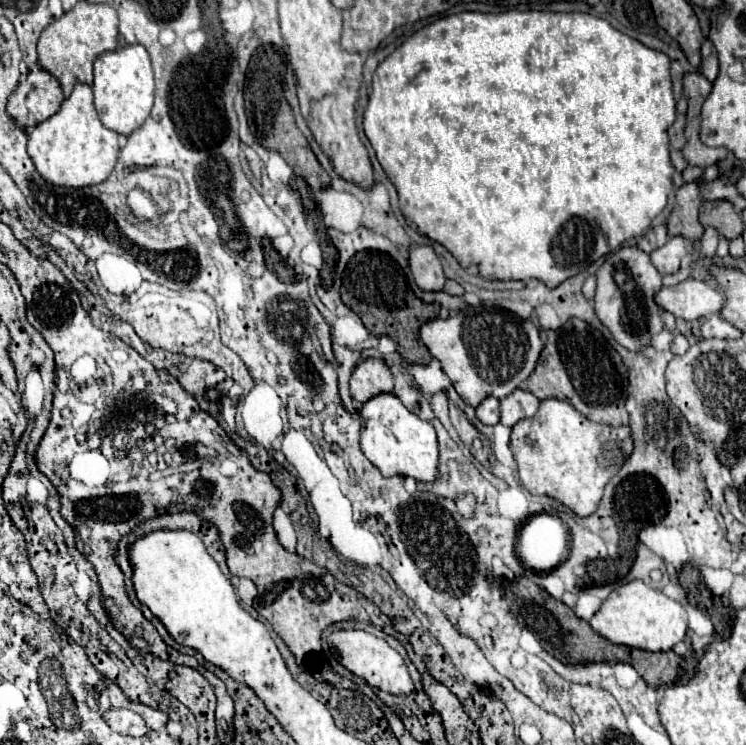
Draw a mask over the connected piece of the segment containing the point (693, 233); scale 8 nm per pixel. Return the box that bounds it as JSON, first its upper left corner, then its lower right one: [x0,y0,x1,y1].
[667,183,705,241]

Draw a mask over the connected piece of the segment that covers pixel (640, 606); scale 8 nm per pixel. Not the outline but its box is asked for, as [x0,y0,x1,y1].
[589,579,687,651]

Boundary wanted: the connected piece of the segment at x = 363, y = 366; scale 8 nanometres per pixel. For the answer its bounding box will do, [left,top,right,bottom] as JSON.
[351,359,393,403]

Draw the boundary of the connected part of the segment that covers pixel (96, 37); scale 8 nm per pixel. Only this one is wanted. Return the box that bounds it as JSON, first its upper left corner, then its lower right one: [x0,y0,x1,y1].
[37,1,117,97]

